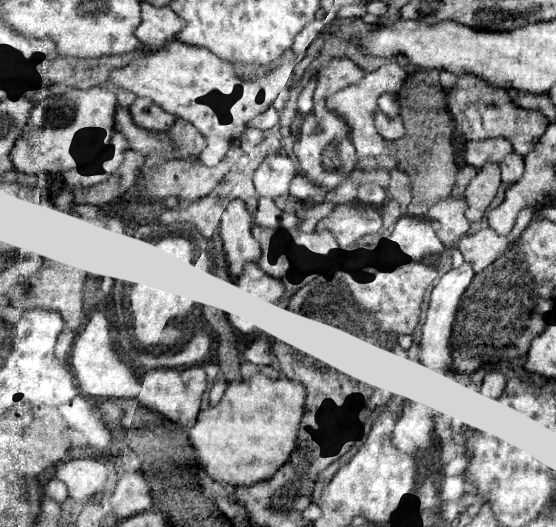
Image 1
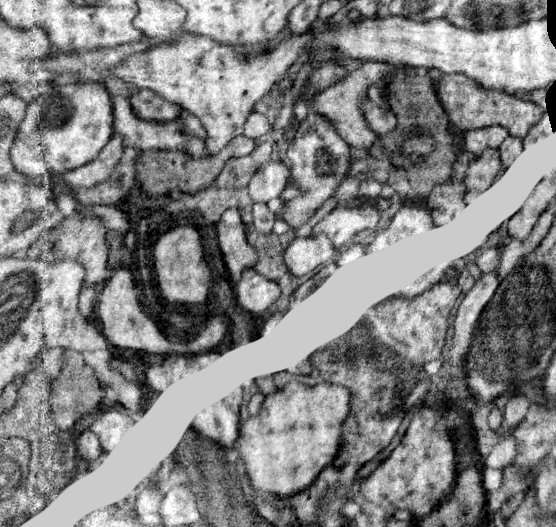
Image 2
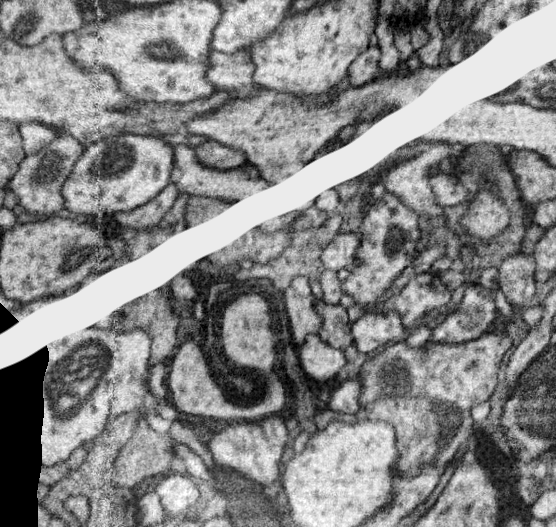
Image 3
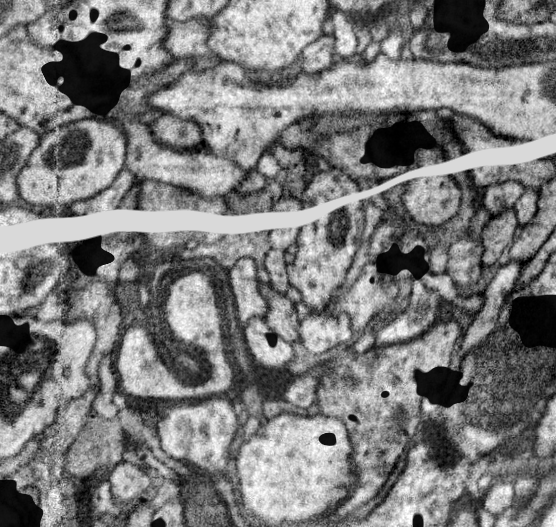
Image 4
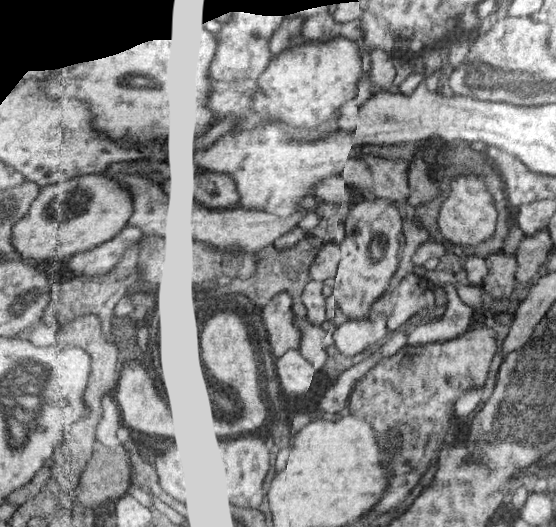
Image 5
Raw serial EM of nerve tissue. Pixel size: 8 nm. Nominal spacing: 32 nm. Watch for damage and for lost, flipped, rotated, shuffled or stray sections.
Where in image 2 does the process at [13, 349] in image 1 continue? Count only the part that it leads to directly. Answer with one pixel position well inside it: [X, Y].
[10, 307]

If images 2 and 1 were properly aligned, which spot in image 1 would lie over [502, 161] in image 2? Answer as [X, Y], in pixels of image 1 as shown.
[503, 175]

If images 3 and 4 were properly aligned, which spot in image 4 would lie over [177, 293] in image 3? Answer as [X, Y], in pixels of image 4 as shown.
[122, 274]

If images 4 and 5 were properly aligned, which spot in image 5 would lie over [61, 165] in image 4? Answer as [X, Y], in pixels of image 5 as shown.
[63, 217]

